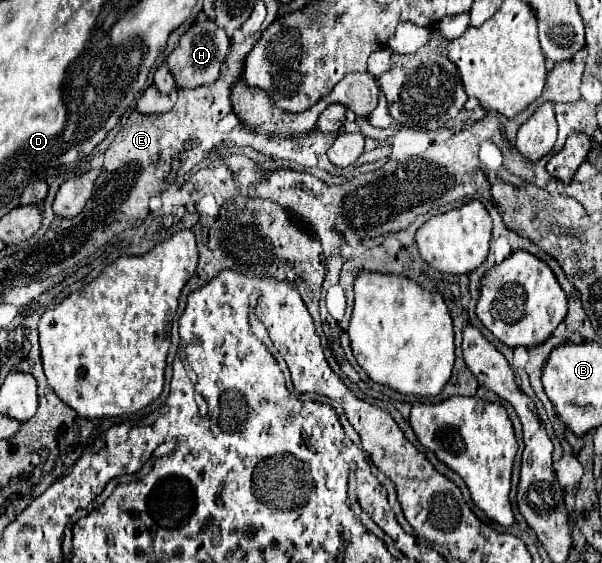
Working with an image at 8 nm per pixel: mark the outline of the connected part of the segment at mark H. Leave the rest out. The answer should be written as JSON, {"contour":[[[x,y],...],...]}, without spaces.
{"contour":[[[214,21],[194,23],[180,37],[180,43],[170,53],[170,57],[166,59],[166,65],[170,67],[170,73],[174,75],[178,89],[194,89],[194,87],[200,87],[200,85],[210,85],[218,79],[220,67],[224,65],[228,51],[230,51],[230,39]]]}

